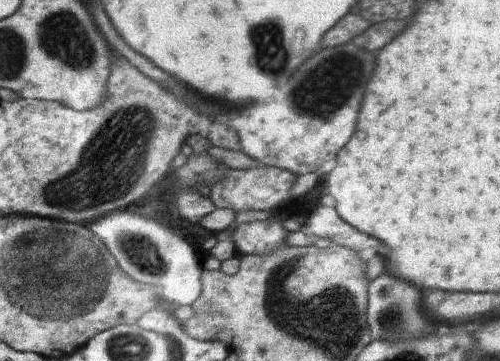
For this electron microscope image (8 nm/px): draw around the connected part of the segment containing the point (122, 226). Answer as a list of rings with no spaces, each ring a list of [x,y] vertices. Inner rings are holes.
[[[125,208],[104,215],[87,227],[106,245],[111,256],[119,263],[119,267],[131,279],[139,283],[149,282],[151,285],[157,286],[159,292],[163,289],[163,297],[172,305],[192,305],[202,292],[203,255],[180,236],[177,236],[171,227],[165,227],[161,221],[163,219],[143,216],[133,211],[132,208]]]

